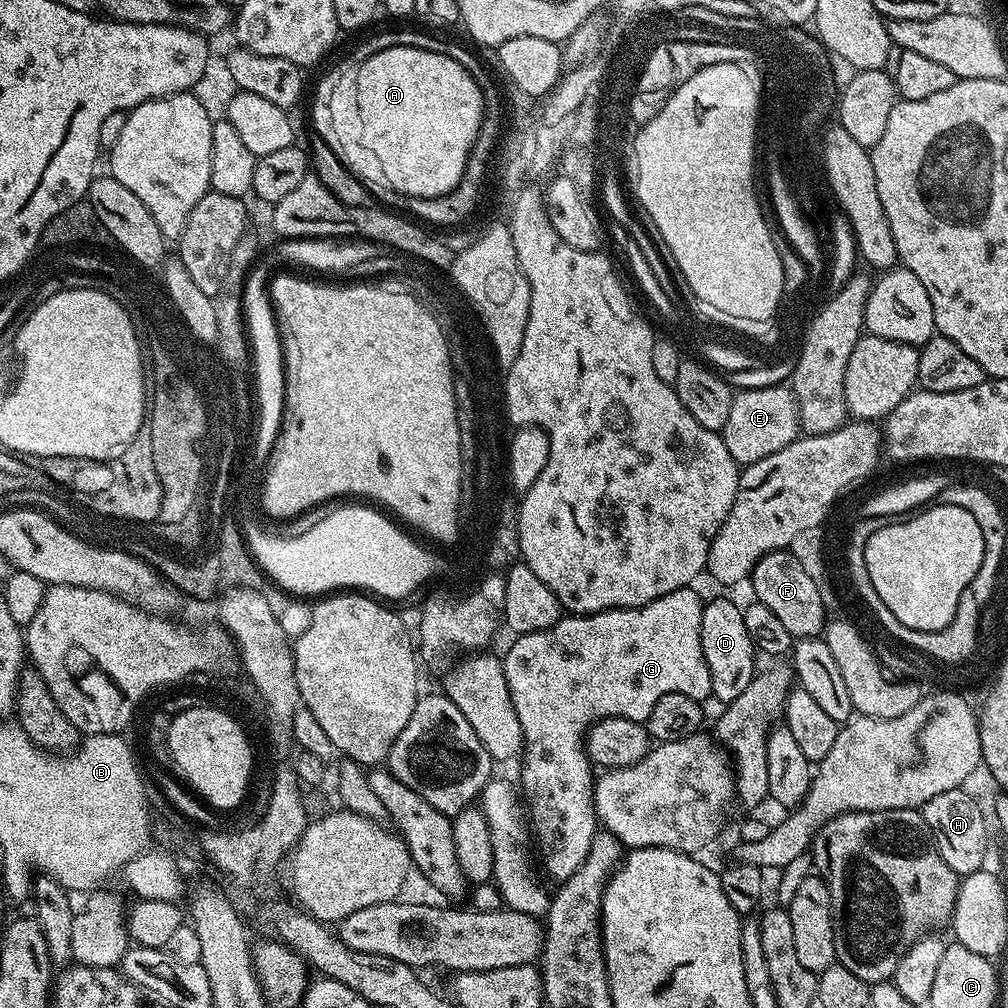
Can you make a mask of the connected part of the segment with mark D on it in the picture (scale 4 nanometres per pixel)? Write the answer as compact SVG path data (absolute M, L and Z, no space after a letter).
M716 596L705 603L702 610L702 658L706 658L706 667L710 670L712 696L720 699L721 705L734 702L734 698L740 697L746 686L750 686L758 671L758 653L750 642L744 609L739 603L736 605L724 596Z

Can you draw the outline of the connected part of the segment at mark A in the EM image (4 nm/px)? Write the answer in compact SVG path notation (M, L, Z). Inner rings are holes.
M394 46L390 50L375 52L368 64L360 70L360 112L364 112L364 132L368 132L368 144L376 148L388 180L396 184L396 194L407 198L446 196L455 190L464 177L468 155L480 136L483 122L483 94L478 82L454 58L446 54L432 53L421 48Z

